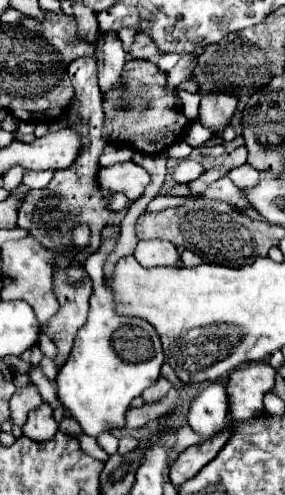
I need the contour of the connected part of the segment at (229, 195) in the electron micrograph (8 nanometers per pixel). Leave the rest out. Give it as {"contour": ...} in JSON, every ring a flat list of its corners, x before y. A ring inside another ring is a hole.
{"contour":[[227,176,219,178,217,182,213,182,213,184,201,194,201,198,215,198,215,200,227,202,227,204,231,204,231,206,235,206,235,208,245,208,245,206,249,206,247,200,243,198,243,194,239,194,237,186,235,186]]}

